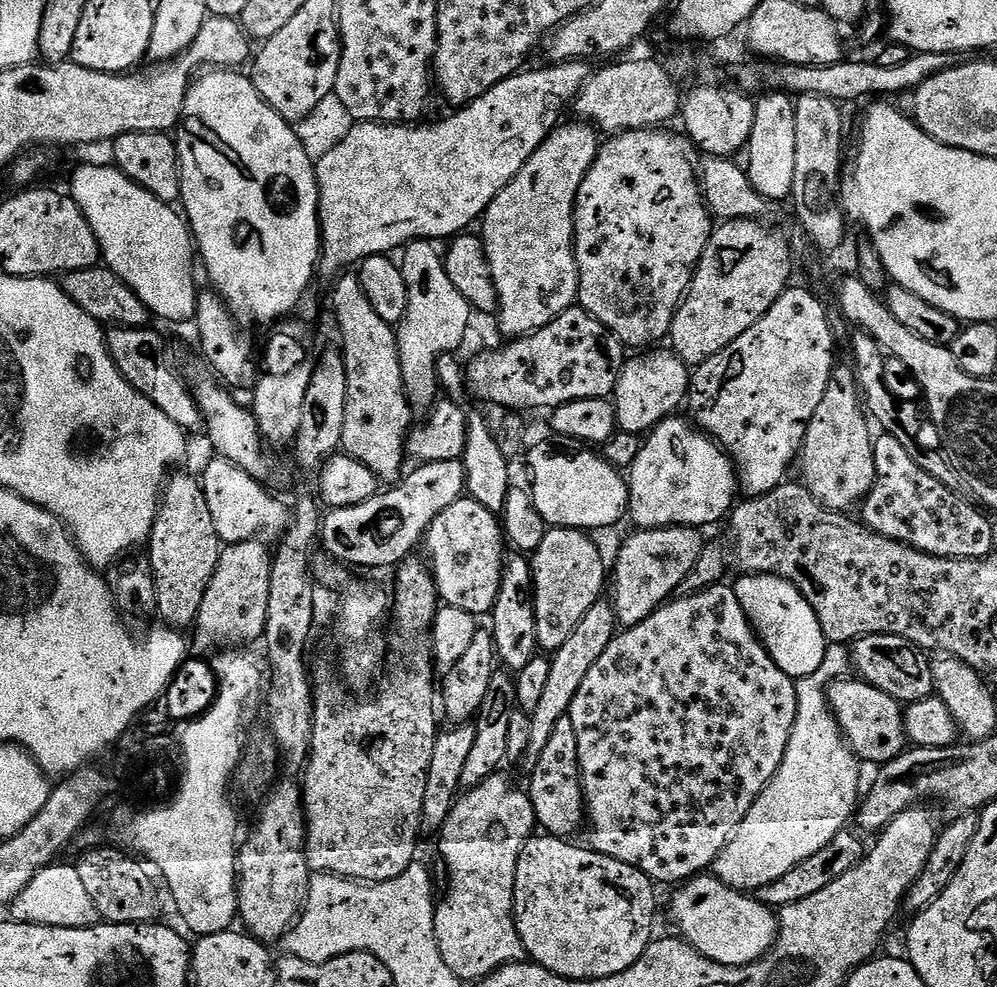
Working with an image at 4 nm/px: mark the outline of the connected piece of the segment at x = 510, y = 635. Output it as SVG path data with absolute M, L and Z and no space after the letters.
M516 554L504 565L498 598L490 613L490 631L496 644L496 659L509 673L517 674L538 656L536 615L532 605L532 565L523 555Z

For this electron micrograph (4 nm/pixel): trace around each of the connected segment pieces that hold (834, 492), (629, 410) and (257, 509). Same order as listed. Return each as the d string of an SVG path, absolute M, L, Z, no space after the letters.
M833 367L832 380L826 386L826 394L822 394L822 402L818 402L818 410L814 410L814 418L810 418L803 449L798 457L798 468L804 471L802 483L809 494L822 505L834 512L847 513L861 503L872 489L876 477L876 467L872 457L874 432L868 429L869 417L862 407L862 397L858 391L855 371L851 367Z
M652 348L631 355L617 376L612 405L617 427L623 432L638 436L651 431L662 420L673 415L673 411L687 399L689 367L671 349L662 349Z
M212 458L204 468L202 487L206 506L210 506L210 518L214 522L216 536L225 545L246 542L263 536L276 538L288 527L289 517L286 515L286 508L284 512L283 502L275 500L268 493L271 491L265 485L250 478L246 470L234 466L228 460Z

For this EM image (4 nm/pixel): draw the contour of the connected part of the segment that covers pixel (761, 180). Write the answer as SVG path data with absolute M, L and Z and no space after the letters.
M772 90L764 95L768 96L755 101L754 126L746 145L746 171L754 190L758 190L760 196L765 196L770 202L787 201L794 181L796 106L789 93Z

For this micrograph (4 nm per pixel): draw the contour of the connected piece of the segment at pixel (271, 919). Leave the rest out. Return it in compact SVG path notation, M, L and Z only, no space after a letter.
M280 778L271 785L268 794L252 833L245 840L243 837L236 857L238 916L241 921L244 919L247 935L261 942L279 941L292 927L302 911L310 879L301 785Z

